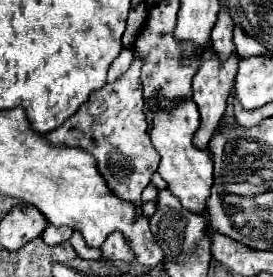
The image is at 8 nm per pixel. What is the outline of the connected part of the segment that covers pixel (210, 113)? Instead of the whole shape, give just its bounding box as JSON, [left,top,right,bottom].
[192,54,236,150]

